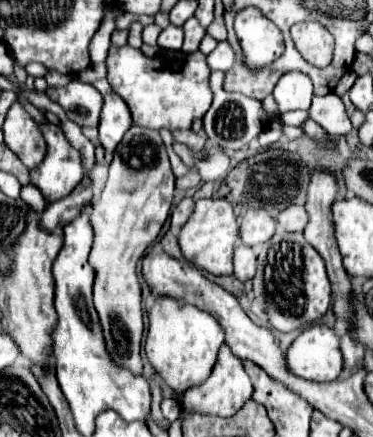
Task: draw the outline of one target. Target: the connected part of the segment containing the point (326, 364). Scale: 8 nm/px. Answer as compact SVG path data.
M308 325L286 351L286 367L308 381L332 381L342 371L340 337L326 325Z

